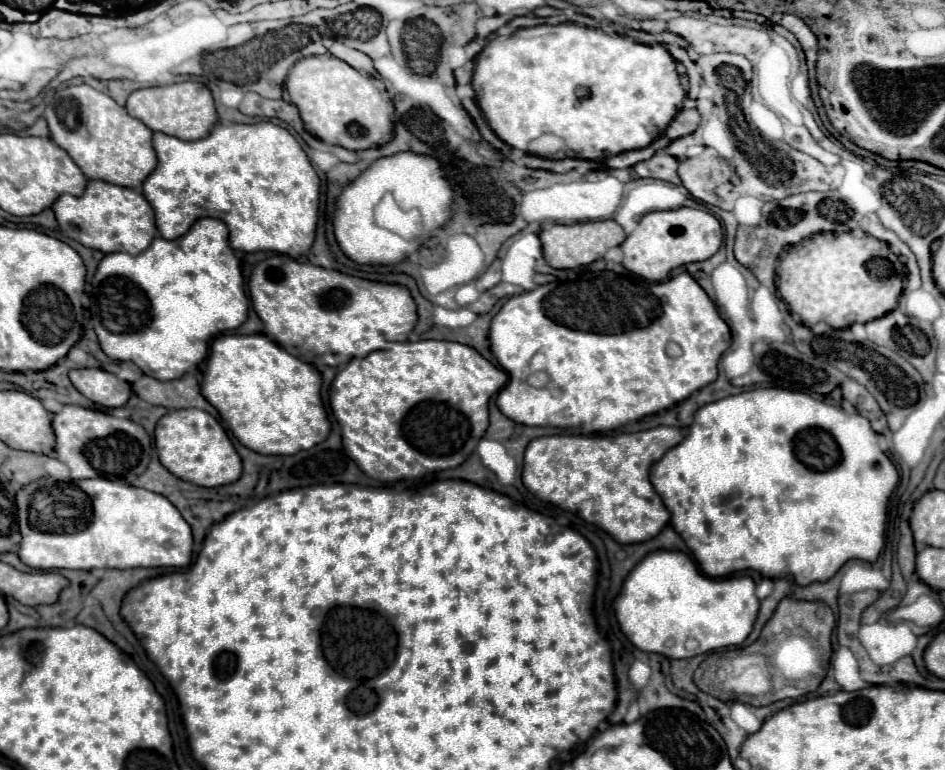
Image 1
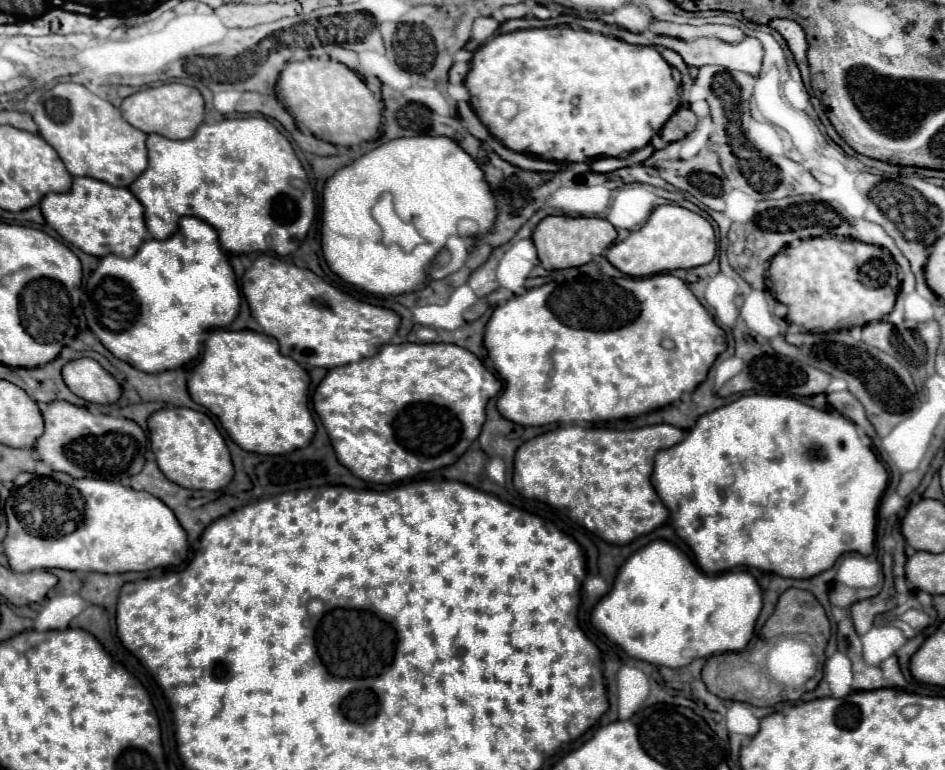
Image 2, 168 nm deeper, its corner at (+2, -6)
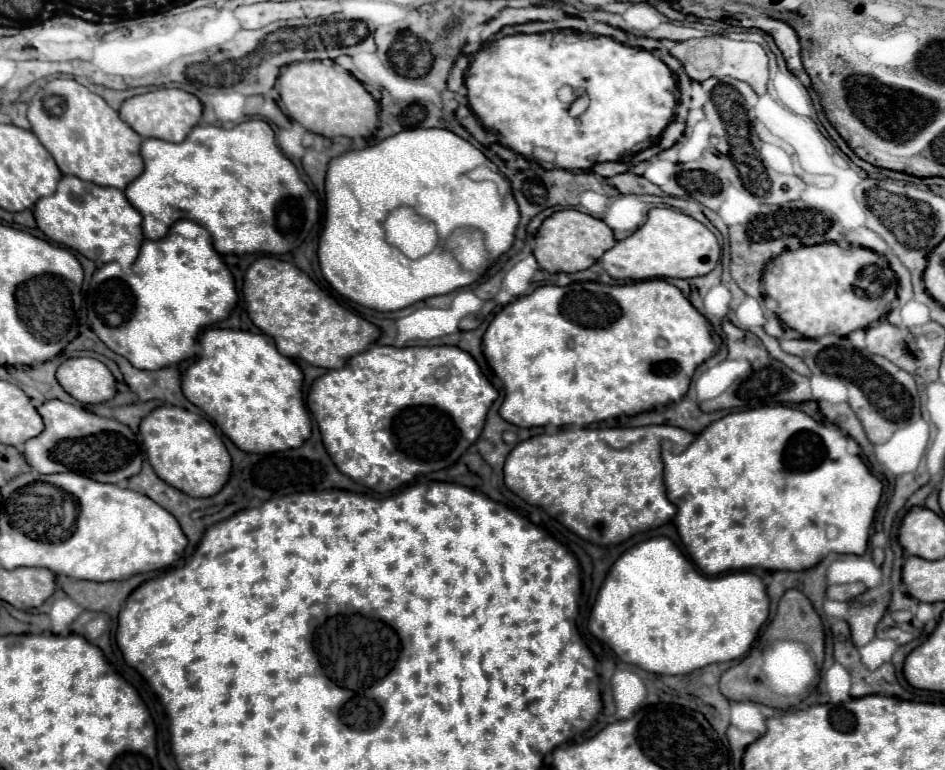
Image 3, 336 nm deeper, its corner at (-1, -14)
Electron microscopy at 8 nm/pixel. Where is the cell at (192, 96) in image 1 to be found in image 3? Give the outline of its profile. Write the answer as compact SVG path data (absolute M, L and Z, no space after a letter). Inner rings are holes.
M156 89L156 91L148 91L126 99L120 105L118 113L120 113L120 119L126 121L144 139L156 137L170 143L180 143L182 139L186 139L190 129L198 125L202 117L202 103L198 101L198 97L194 97L184 89Z

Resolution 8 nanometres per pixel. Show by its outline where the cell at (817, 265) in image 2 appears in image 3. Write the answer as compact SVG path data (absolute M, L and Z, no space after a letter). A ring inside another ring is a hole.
M822 243L812 247L802 245L796 251L780 253L770 261L770 265L764 267L762 283L766 295L778 303L776 315L784 321L786 327L796 329L806 339L818 339L828 333L846 337L856 329L868 327L890 311L890 303L896 299L898 289L896 275L884 257L864 247L840 247L836 243Z

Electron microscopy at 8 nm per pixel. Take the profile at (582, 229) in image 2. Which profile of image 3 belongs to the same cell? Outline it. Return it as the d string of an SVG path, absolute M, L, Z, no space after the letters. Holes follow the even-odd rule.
M564 209L564 211L552 213L540 225L536 233L534 257L538 265L550 273L558 273L558 271L576 273L592 267L604 255L604 251L614 247L614 243L616 243L614 233L602 219L596 219L576 209Z

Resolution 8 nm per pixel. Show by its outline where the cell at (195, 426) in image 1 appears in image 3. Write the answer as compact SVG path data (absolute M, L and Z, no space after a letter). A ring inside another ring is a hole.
M162 405L150 411L140 423L146 457L156 475L168 485L188 493L190 497L216 495L230 475L230 455L216 433L214 425L198 413L174 405Z

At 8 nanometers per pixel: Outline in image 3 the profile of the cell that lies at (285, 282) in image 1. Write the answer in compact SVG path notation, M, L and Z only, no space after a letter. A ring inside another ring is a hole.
M270 255L258 257L248 267L242 293L248 317L260 331L274 337L278 351L286 357L300 357L316 367L340 369L352 355L368 349L380 335L378 327L350 315L296 265Z

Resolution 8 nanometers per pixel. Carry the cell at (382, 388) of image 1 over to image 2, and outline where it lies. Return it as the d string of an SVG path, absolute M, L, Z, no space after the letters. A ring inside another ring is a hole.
M389 343L373 357L329 369L313 395L313 409L329 433L341 465L369 483L397 483L453 465L479 437L485 423L485 405L501 387L503 383L463 347L447 343Z

